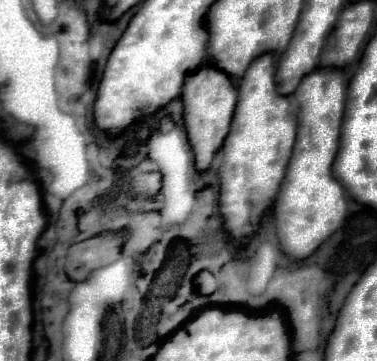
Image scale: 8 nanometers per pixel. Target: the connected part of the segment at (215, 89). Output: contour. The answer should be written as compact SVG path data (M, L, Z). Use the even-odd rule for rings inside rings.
M205 64L197 72L187 76L187 80L183 84L181 100L183 100L183 122L187 128L189 144L193 144L193 152L197 156L197 170L205 172L211 166L215 152L221 148L221 144L229 132L233 108L237 102L237 88L225 72Z

